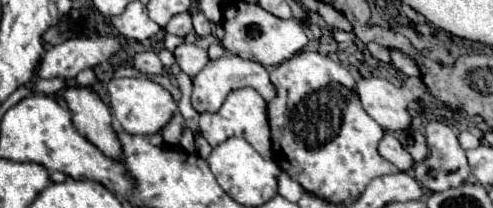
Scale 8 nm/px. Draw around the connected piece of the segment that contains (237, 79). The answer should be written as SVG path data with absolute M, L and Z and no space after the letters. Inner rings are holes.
M226 54L218 60L210 60L208 66L194 76L194 90L192 90L192 106L196 112L216 112L220 110L224 98L236 90L236 88L244 88L244 86L250 86L254 90L258 90L258 94L262 94L262 98L266 102L270 102L274 96L276 96L276 88L272 86L270 82L270 76L268 76L268 70L258 64L258 62L252 62L252 60L244 60L240 56L234 56L234 54Z

